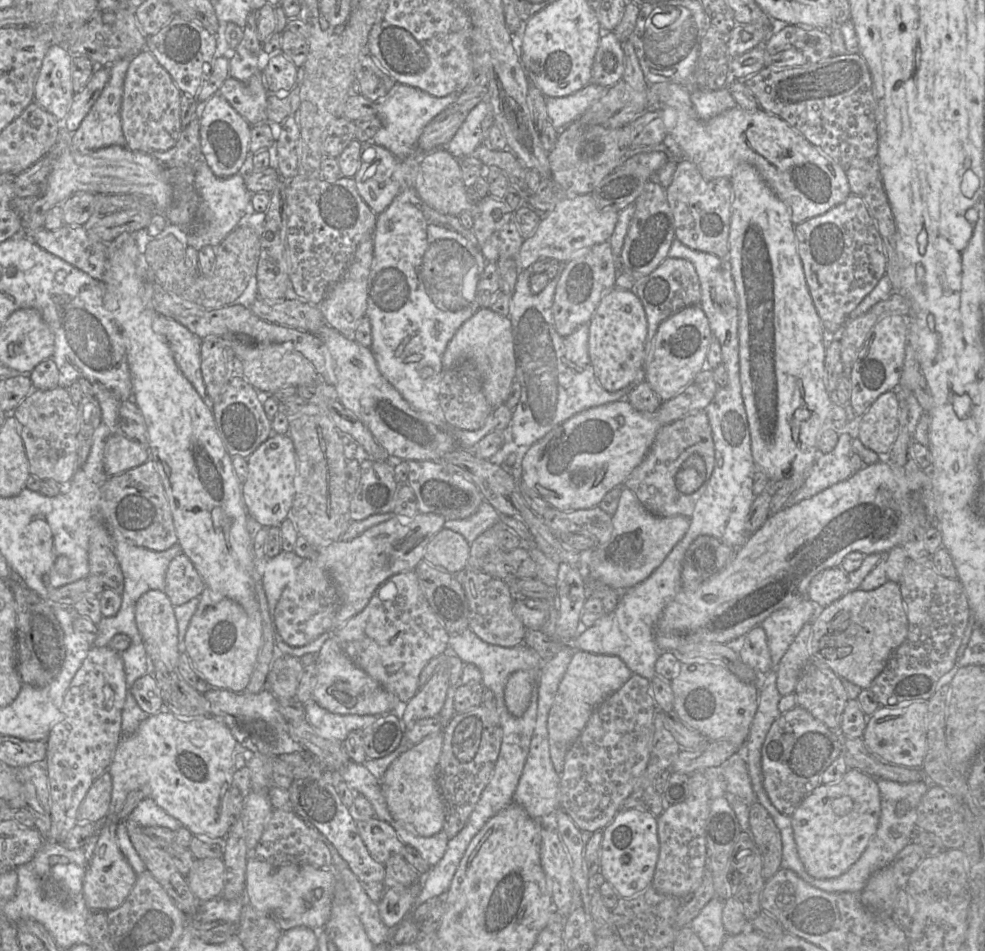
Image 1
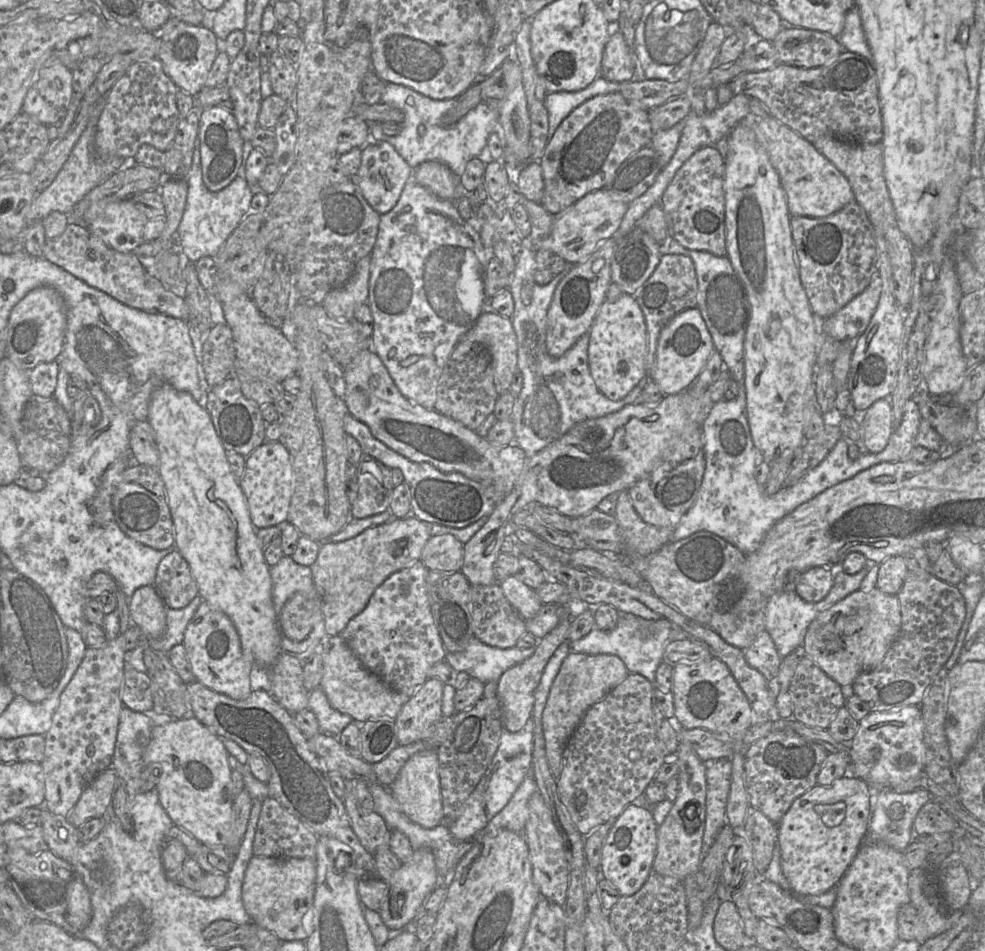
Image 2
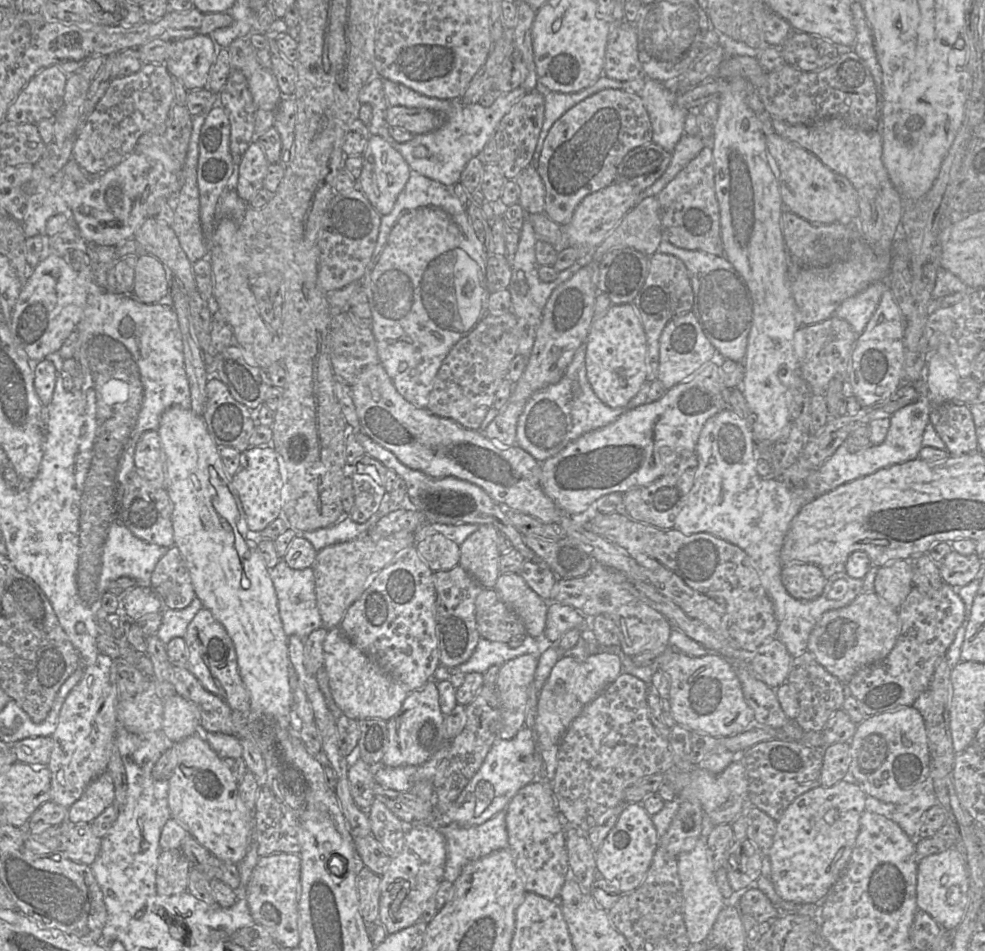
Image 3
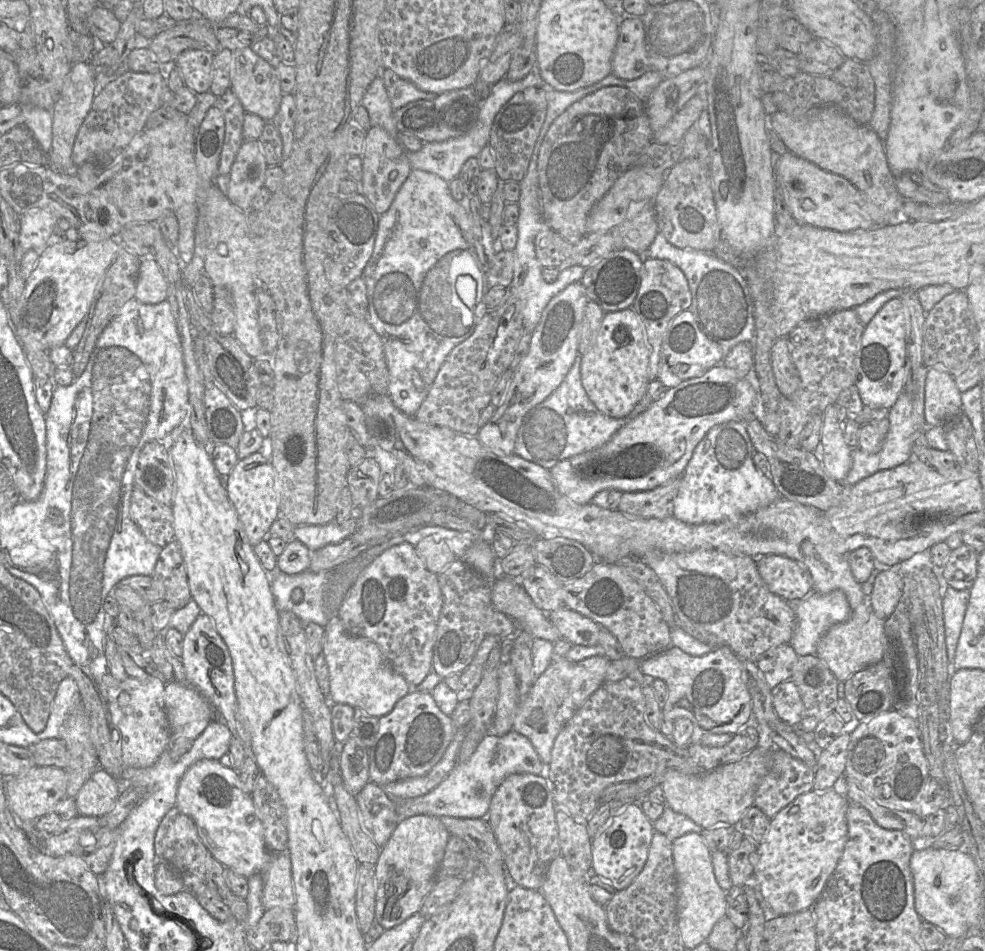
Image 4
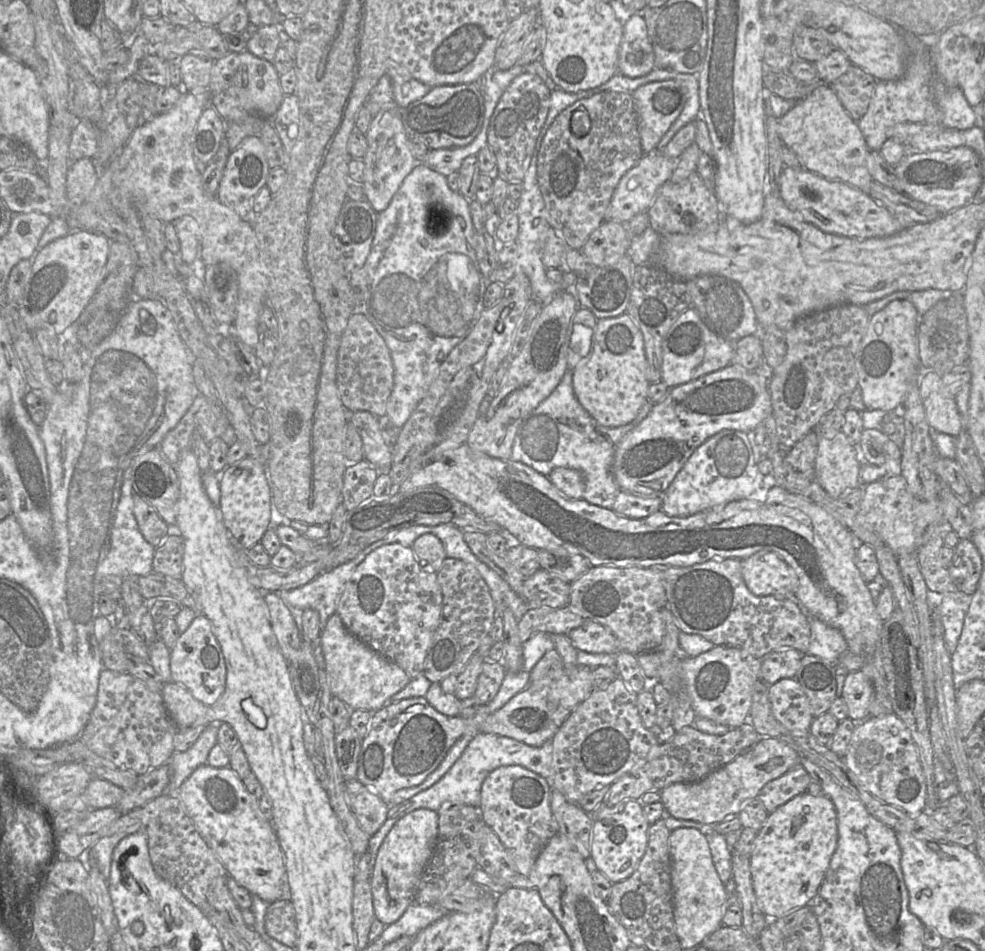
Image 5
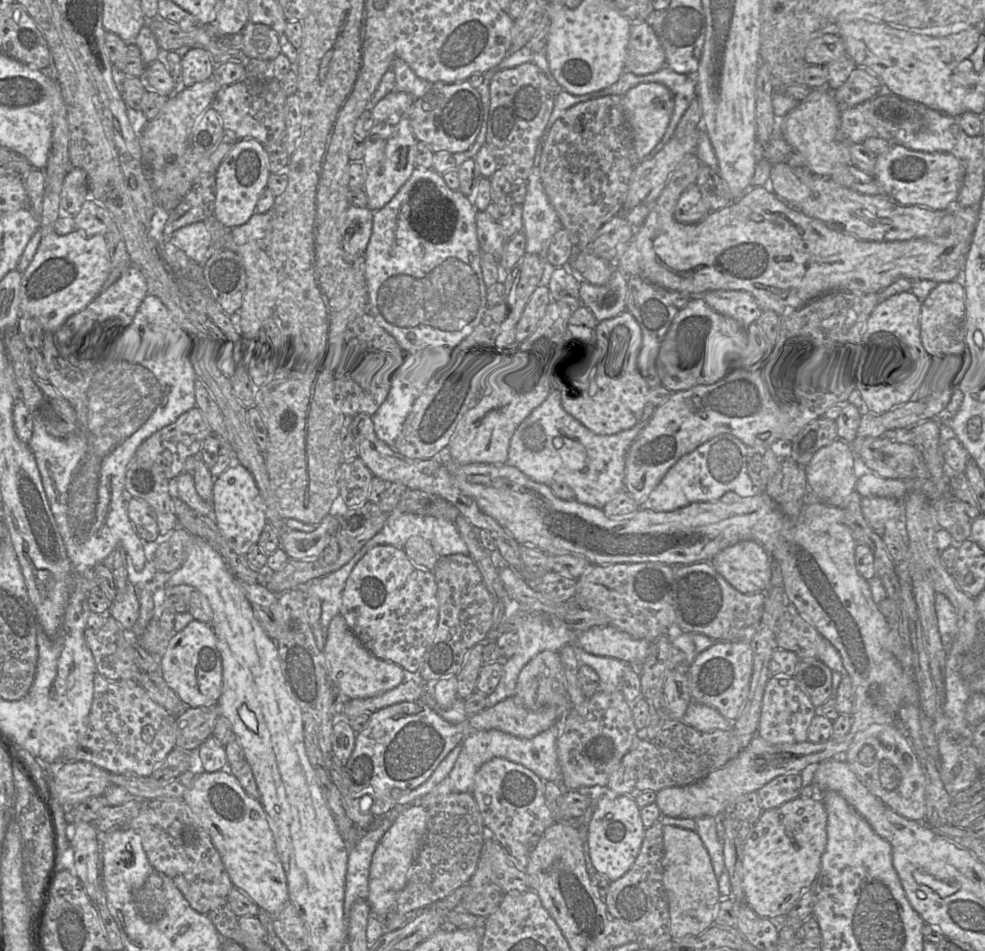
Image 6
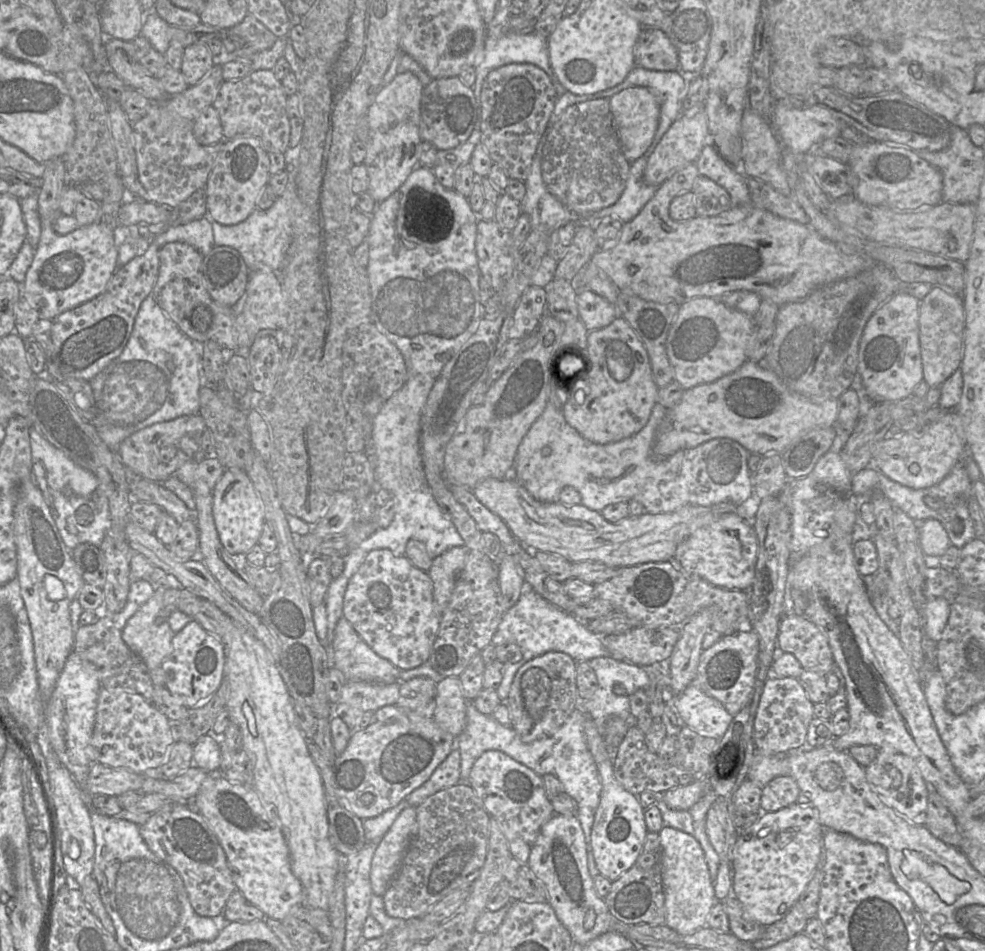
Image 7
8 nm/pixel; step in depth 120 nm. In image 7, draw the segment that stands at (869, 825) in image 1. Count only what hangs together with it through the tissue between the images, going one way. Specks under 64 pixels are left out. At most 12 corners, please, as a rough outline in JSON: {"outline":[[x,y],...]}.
{"outline":[[794,803],[737,839],[732,895],[786,917],[819,866],[824,828]]}

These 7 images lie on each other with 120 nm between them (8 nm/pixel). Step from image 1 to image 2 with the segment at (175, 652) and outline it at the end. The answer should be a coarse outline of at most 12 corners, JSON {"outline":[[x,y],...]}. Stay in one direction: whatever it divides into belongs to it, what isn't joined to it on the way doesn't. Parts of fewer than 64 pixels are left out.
{"outline":[[154,586],[136,589],[128,607],[147,638],[166,629],[167,606]]}

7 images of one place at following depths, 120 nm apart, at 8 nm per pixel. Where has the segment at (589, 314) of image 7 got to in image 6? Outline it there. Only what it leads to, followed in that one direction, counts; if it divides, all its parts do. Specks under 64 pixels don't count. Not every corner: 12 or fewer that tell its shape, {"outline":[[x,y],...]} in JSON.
{"outline":[[627,276],[581,282],[579,297],[600,326],[626,307]]}

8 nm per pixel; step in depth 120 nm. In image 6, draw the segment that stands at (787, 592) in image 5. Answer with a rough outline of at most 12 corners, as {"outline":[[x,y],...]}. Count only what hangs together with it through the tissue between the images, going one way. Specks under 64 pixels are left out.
{"outline":[[753,540],[711,564],[743,594],[764,593],[771,556]]}

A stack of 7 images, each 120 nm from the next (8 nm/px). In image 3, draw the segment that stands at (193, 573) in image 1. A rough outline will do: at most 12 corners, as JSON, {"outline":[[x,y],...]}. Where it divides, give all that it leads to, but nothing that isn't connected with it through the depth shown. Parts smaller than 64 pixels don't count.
{"outline":[[175,545],[157,562],[149,586],[167,609],[196,597]]}

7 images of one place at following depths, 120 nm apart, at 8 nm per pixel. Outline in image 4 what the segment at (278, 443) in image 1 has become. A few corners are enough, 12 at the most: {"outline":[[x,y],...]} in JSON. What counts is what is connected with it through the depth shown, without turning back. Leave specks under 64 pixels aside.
{"outline":[[260,451],[225,478],[249,543],[280,516],[275,471]]}

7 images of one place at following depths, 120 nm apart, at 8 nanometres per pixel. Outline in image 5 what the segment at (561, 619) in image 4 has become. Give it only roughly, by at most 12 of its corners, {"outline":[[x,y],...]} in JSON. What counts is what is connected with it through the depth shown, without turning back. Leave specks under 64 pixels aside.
{"outline":[[592,620],[568,636],[580,651],[613,655],[621,651],[614,634]]}

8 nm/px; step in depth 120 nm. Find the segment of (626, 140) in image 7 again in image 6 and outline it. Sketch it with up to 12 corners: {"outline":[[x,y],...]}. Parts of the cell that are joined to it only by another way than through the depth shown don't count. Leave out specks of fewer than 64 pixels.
{"outline":[[640,83],[622,96],[634,148],[644,159],[662,139],[672,92]]}

